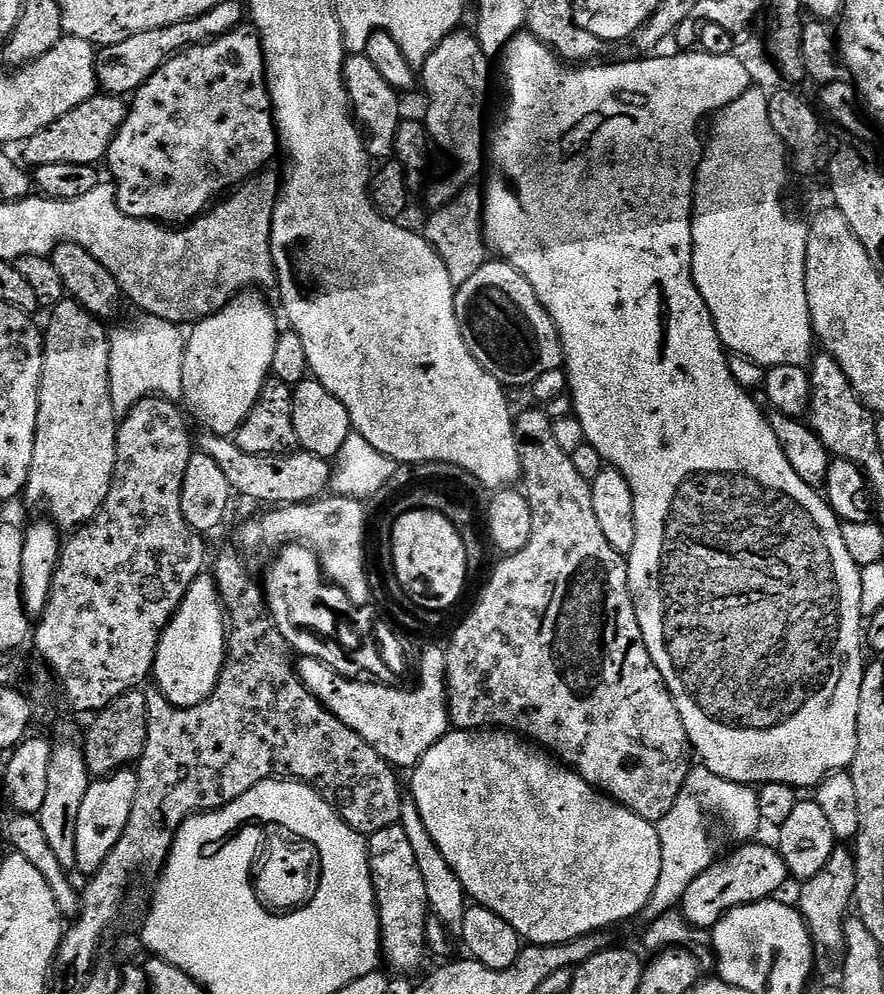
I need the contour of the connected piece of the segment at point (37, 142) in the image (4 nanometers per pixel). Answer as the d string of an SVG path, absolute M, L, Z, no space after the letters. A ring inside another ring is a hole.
M97 94L90 97L82 102L82 106L70 110L70 114L58 118L49 128L34 134L34 138L23 145L22 151L28 155L27 163L36 168L54 166L54 162L99 165L107 157L110 146L128 116L128 109L129 105L119 96Z

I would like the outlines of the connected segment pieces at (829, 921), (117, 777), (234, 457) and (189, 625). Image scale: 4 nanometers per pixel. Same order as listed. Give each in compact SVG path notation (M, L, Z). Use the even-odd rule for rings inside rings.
M837 846L830 854L830 862L810 880L803 881L800 887L800 917L806 922L808 932L812 935L812 944L816 948L816 959L822 965L832 968L844 958L844 921L853 907L855 898L855 857L853 849L848 846Z
M121 770L89 783L86 798L82 798L82 807L78 810L78 838L74 845L75 871L81 872L84 878L92 877L106 862L110 850L118 846L118 838L122 838L122 830L126 830L130 822L134 794L138 794L138 778L132 770Z
M205 435L202 451L218 462L226 482L230 482L237 497L261 500L264 506L285 504L307 504L309 500L321 499L329 491L333 465L314 454L297 450L286 456L259 456L246 454L231 439L222 436Z
M202 574L190 586L179 610L172 615L172 621L160 635L152 667L155 687L173 708L198 706L216 689L227 655L226 613L220 602L220 591L211 575Z

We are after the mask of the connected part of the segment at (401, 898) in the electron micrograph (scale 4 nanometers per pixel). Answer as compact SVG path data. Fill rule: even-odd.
M393 826L386 830L378 830L367 837L368 865L372 871L372 889L376 895L376 913L380 919L380 947L382 960L393 973L412 974L424 964L424 956L429 955L426 926L430 909L426 898L426 886L422 882L422 874L418 871L418 862L414 862L414 849L410 847L410 838L406 838L406 830Z

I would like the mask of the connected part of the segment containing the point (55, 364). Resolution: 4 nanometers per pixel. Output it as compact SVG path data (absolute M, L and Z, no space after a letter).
M65 298L60 304L51 309L52 317L48 320L48 332L43 333L44 361L42 362L42 382L38 394L38 426L36 427L36 445L34 446L34 458L32 459L32 473L28 476L26 497L32 504L44 504L49 512L51 523L61 530L75 530L88 524L98 514L102 502L106 502L106 494L110 494L112 475L116 469L116 429L118 427L118 413L114 410L114 402L110 398L110 332L105 321L99 316L90 314L78 301Z

